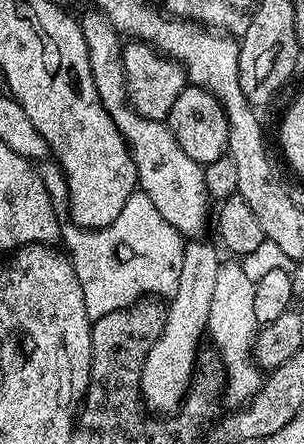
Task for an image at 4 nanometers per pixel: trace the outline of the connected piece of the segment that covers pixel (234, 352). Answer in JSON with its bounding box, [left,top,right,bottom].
[207,259,262,409]

